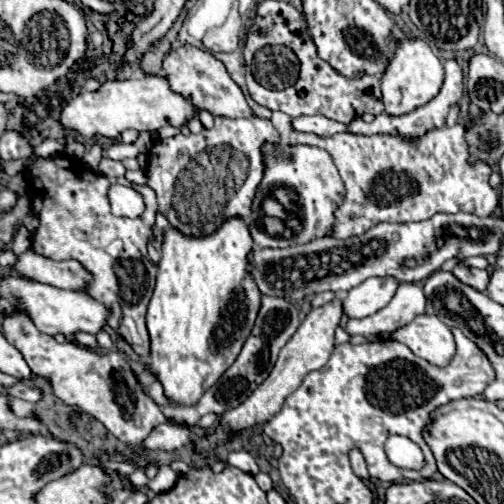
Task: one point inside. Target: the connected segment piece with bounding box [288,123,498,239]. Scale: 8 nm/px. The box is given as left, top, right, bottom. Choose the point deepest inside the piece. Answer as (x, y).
(389, 179)

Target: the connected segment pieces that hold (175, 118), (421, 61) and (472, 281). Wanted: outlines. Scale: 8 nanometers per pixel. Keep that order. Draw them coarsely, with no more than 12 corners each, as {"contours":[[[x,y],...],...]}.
{"contours":[[[166,77],[106,81],[60,111],[86,139],[182,127],[196,107]],[[404,37],[380,81],[386,113],[426,105],[444,65],[426,41]],[[454,267],[454,277],[476,291],[486,291],[490,275],[484,269]]]}

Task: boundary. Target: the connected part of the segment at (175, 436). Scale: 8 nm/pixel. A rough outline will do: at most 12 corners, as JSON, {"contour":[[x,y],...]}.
{"contour":[[178,423],[158,425],[144,441],[146,449],[178,451],[192,431]]}

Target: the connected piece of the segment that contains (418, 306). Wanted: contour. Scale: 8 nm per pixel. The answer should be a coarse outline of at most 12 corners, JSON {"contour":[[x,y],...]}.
{"contour":[[402,283],[392,301],[364,319],[350,335],[394,333],[426,311],[422,285]]}

